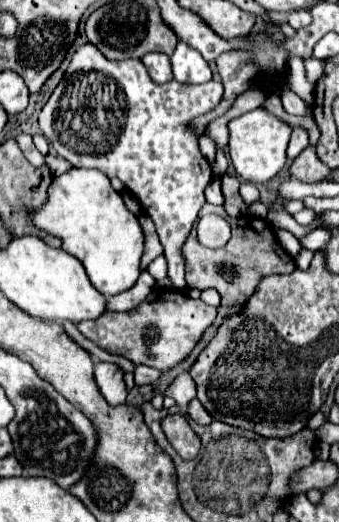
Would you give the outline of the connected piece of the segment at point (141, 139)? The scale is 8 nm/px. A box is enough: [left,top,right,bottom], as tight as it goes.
[40,44,222,290]

